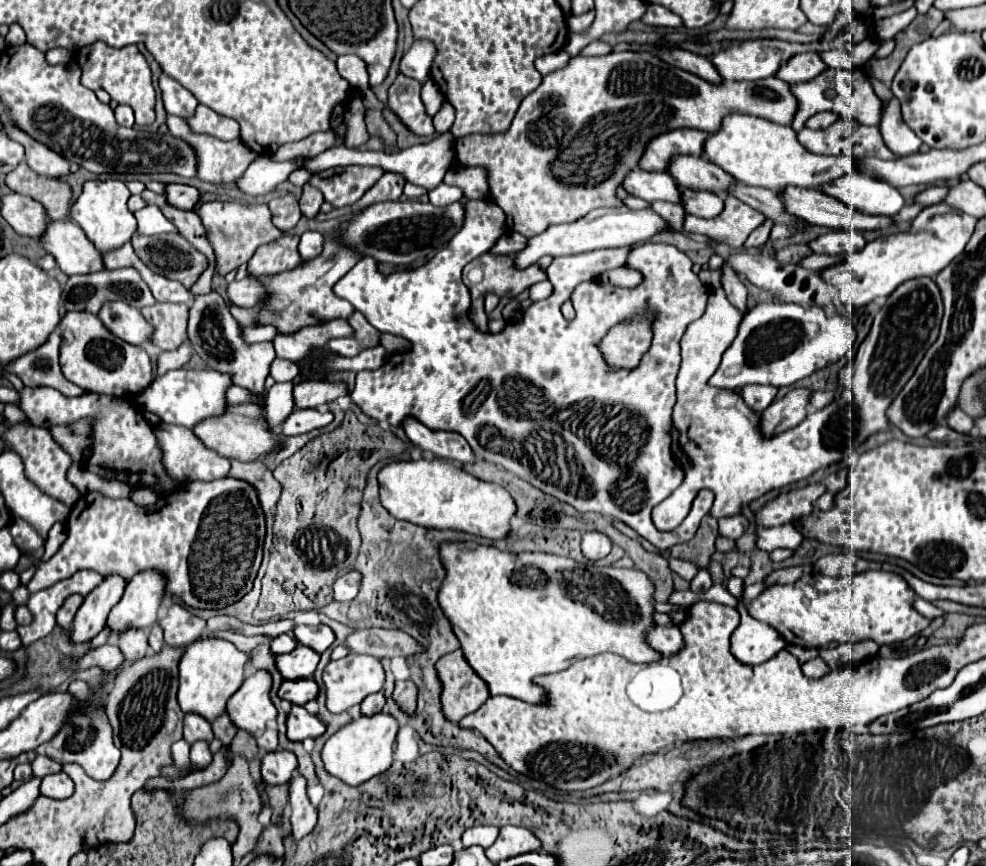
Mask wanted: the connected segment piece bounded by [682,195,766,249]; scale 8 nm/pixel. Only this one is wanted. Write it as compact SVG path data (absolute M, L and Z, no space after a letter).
M730 195L720 219L710 221L710 219L698 219L698 217L686 215L682 229L686 233L702 233L724 245L742 249L746 237L764 221L766 217L760 211L754 211L752 207L744 205L740 199Z

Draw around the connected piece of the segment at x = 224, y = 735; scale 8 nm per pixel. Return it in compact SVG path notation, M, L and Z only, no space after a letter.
M222 713L218 719L214 719L212 731L214 731L214 737L222 741L222 745L230 745L232 737L236 735L236 725L230 721L228 713Z

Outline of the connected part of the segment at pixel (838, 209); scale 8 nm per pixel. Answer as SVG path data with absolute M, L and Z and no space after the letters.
M786 187L784 207L792 215L800 215L812 225L824 225L832 229L848 229L848 231L864 231L864 229L890 229L894 225L892 217L882 215L866 215L850 209L842 201L820 193L818 189L798 189Z

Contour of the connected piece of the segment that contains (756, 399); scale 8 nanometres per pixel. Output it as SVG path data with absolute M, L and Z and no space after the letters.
M746 385L746 389L740 391L740 397L748 405L752 405L756 411L764 411L772 403L776 393L778 393L778 389L770 387L770 385Z

